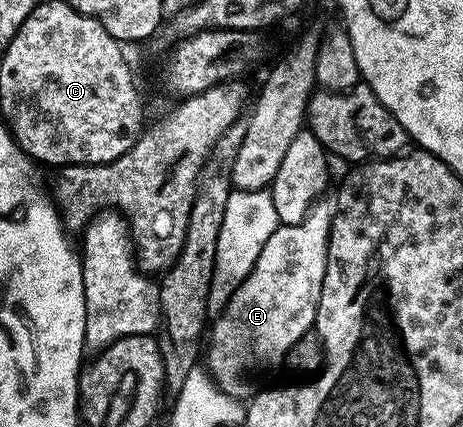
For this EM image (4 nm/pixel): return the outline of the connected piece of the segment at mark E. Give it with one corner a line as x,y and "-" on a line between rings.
323,200
312,204
301,223
280,225
273,231
250,275
210,326
205,368
216,385
229,395
246,398
256,388
255,380
270,369
280,368
289,347
301,335
312,332
325,279
331,218
335,215
334,204

